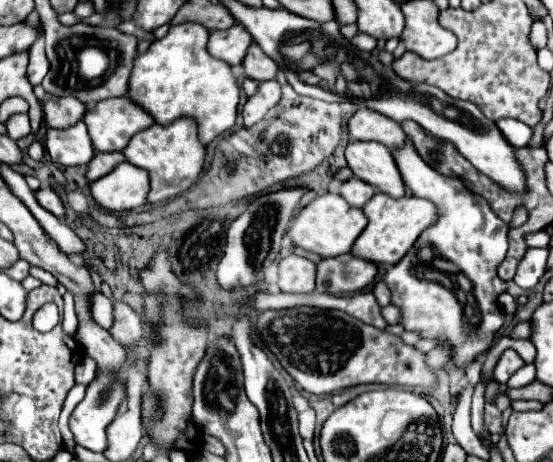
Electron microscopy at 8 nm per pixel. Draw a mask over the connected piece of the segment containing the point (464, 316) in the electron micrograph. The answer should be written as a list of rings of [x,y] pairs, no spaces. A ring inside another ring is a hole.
[[[407,140],[407,144],[401,150],[393,150],[393,156],[405,186],[411,188],[413,196],[431,200],[439,208],[439,220],[419,236],[415,246],[405,254],[401,262],[387,270],[385,284],[391,292],[391,304],[401,310],[401,326],[407,332],[415,330],[421,338],[439,340],[439,346],[447,344],[451,348],[451,362],[457,368],[465,368],[493,344],[495,334],[505,322],[505,314],[497,306],[497,296],[501,292],[507,292],[507,282],[499,280],[497,268],[503,262],[509,248],[507,230],[524,224],[528,219],[528,212],[519,206],[510,223],[499,220],[487,201],[469,192],[459,178],[441,176],[431,166],[427,166],[419,158],[411,140]],[[423,246],[435,248],[441,258],[457,264],[457,268],[471,280],[475,298],[473,310],[465,310],[457,296],[439,282],[419,280],[413,274],[413,260]]]

